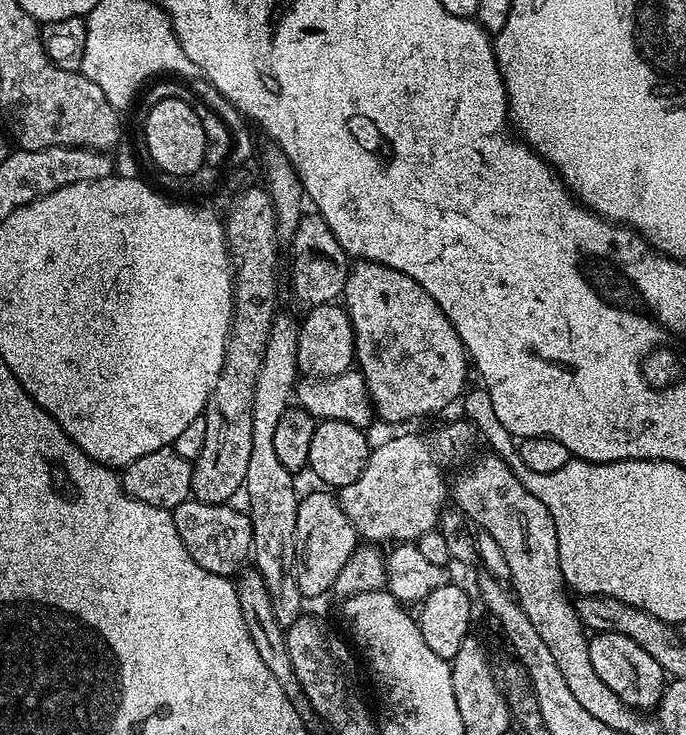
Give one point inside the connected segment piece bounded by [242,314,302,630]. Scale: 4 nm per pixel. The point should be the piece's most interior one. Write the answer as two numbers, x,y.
273,502

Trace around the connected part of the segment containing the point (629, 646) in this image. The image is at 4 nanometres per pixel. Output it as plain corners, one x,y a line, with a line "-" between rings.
597,632
589,639
590,662
594,665
594,671
618,698
630,708
637,710
652,710
657,707
664,693
666,674
638,642
630,642
626,634
614,634
613,632

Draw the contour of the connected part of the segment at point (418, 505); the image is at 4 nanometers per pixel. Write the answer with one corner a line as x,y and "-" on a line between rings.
396,436
393,440
388,440
385,444
380,444
371,449
368,453
368,461
362,470
362,474
358,474
358,478
354,478
354,482
350,482
350,486
339,489
338,499
342,510
346,514
346,518
350,518
350,522
354,526
357,537
366,539
368,542
380,542
376,540
392,540
391,542
415,542
419,536
433,531
439,523
439,514
445,509
450,500
450,484
446,479
444,481
444,472
440,469
440,464
436,461
436,456
432,453
432,448
420,436

